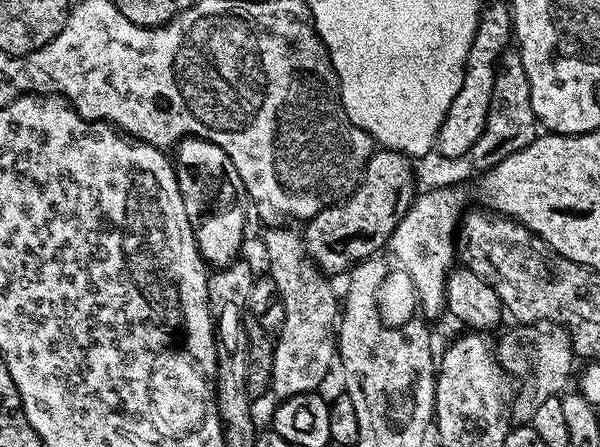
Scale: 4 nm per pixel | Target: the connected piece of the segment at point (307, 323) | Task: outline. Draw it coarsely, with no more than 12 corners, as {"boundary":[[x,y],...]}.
{"boundary":[[289,228],[265,232],[283,298],[277,398],[316,392],[335,364],[339,296]]}

